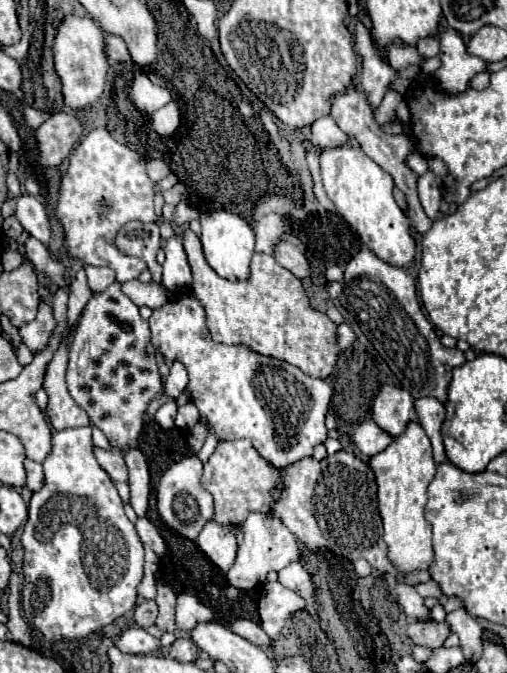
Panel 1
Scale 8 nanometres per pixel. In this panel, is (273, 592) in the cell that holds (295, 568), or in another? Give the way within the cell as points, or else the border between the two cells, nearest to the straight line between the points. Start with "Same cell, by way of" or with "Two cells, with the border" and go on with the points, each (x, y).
Two cells, with the border (275, 578), (280, 583), (282, 583), (284, 587), (287, 587), (292, 591), (296, 591), (296, 593), (298, 593), (300, 597), (307, 599), (311, 604)

